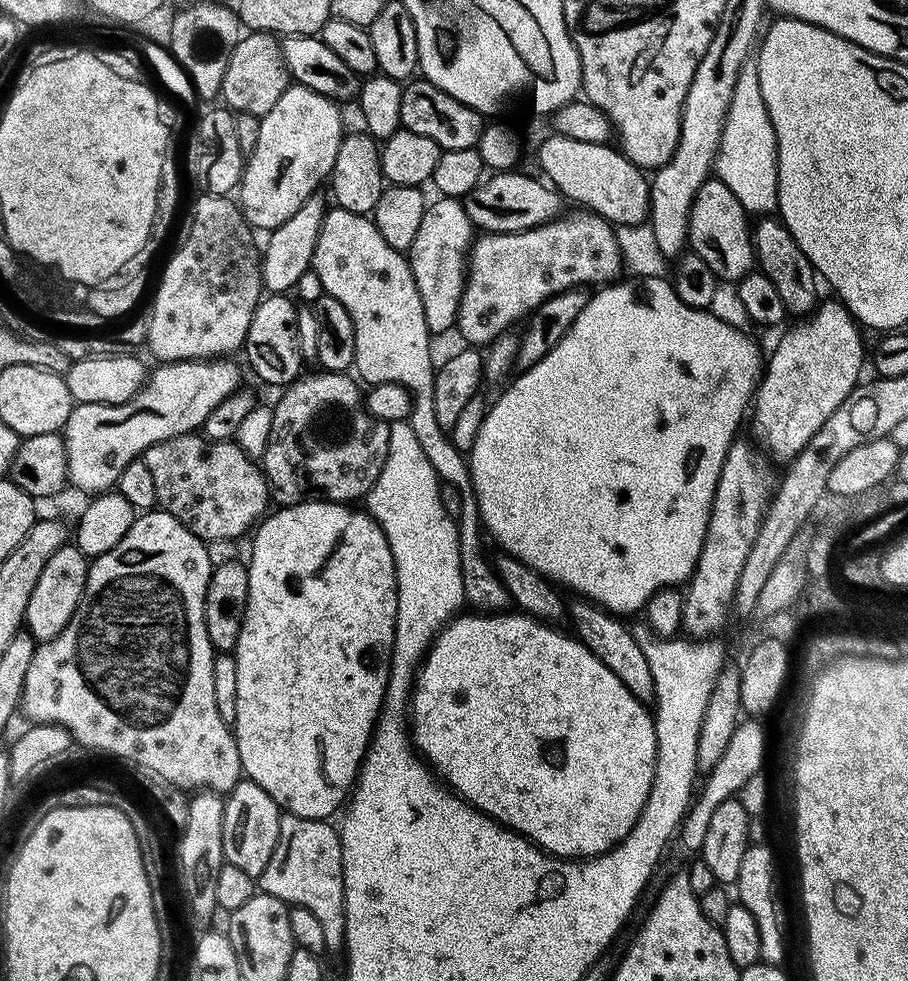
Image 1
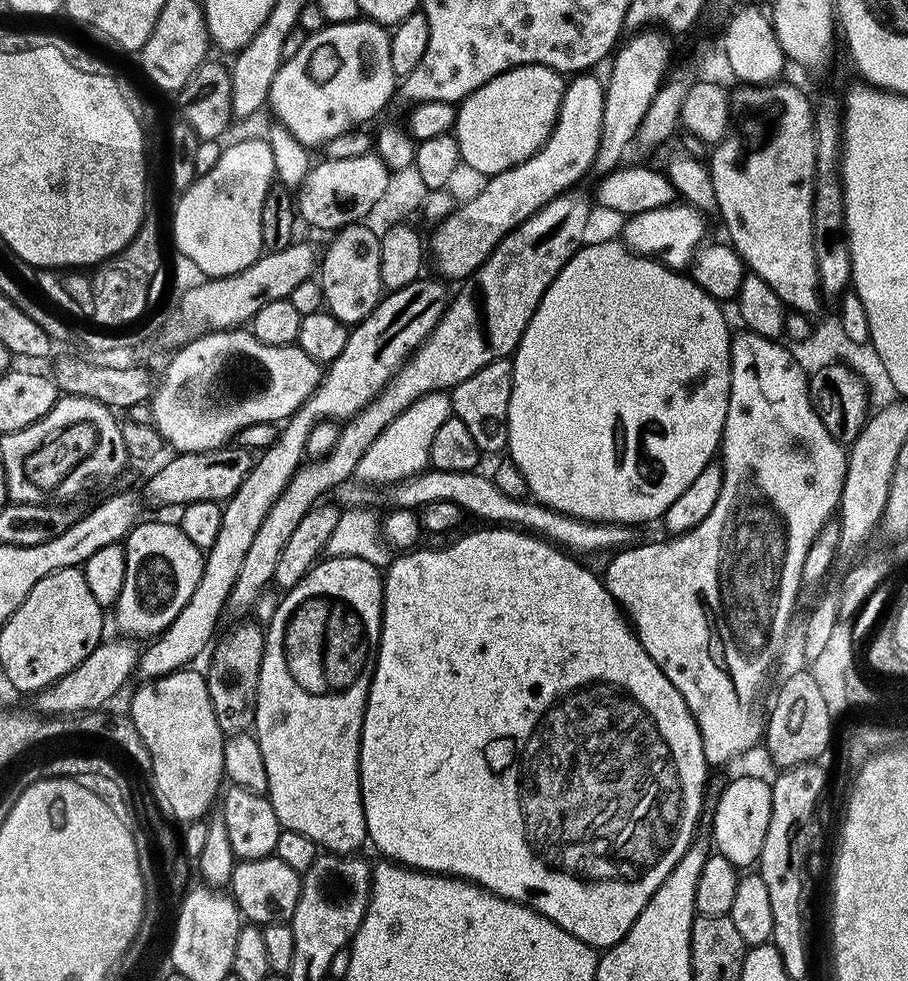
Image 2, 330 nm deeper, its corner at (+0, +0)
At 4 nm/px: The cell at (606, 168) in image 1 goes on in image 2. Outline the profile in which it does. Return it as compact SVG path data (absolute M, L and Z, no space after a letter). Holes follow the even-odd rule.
M547 63L523 64L520 68L511 68L508 72L495 76L490 82L474 90L466 99L459 101L454 135L463 167L473 168L474 171L481 172L484 178L491 178L533 156L548 140L548 135L556 125L565 87L565 77L549 68Z

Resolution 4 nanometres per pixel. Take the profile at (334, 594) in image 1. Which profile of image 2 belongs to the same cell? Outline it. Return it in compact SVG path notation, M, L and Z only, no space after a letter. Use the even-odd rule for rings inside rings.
M334 557L321 559L308 569L308 573L292 588L287 589L279 597L279 604L274 610L274 618L266 625L264 633L264 657L262 658L262 674L258 678L258 706L256 707L256 723L254 735L262 750L262 762L266 762L266 782L268 783L268 801L274 806L274 814L278 814L281 829L289 828L298 834L306 834L325 853L356 854L368 840L366 830L366 814L362 806L360 793L360 739L362 738L362 722L368 701L368 691L372 675L376 669L376 655L380 649L380 627L384 613L384 581L377 565L366 562L362 558Z

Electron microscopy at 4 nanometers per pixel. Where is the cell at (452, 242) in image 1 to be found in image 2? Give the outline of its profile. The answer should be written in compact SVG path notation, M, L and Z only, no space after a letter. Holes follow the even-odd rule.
M576 74L567 81L560 113L548 140L530 158L510 170L491 177L477 196L472 196L457 212L452 212L436 228L430 240L430 260L436 263L445 281L463 282L486 262L498 242L519 224L526 222L546 202L563 192L575 189L585 175L591 173L592 163L600 149L605 85L596 74Z

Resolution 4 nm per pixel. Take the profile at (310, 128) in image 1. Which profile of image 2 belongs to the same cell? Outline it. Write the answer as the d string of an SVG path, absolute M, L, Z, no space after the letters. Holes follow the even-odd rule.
M367 18L348 23L331 23L325 25L322 31L311 33L302 49L284 61L275 75L268 95L269 109L272 108L275 114L273 117L307 148L323 147L339 134L361 127L389 102L394 86L398 84L390 61L391 40L391 33L383 25Z

